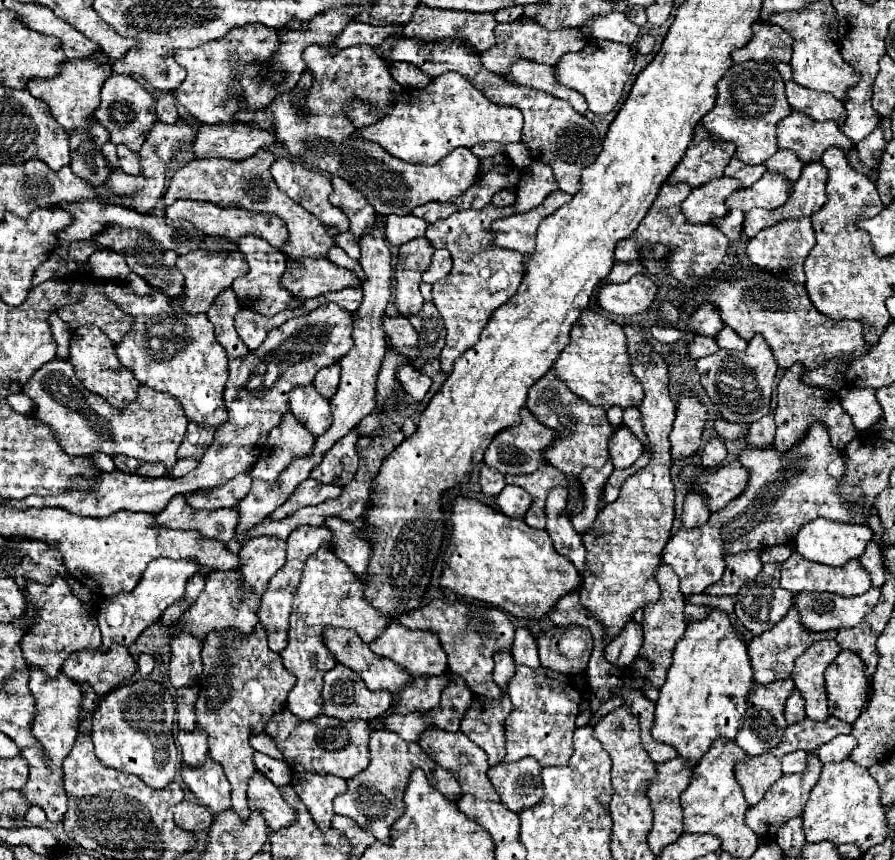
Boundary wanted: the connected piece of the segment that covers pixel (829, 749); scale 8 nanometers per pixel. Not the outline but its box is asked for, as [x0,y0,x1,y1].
[817,734,857,764]

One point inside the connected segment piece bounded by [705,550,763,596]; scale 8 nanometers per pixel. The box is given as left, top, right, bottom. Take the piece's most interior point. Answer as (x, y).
(742, 567)

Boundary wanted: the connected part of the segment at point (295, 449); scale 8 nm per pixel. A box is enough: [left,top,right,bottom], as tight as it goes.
[249,412,315,484]

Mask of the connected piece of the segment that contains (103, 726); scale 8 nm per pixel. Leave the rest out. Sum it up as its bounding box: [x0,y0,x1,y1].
[91,680,177,788]

